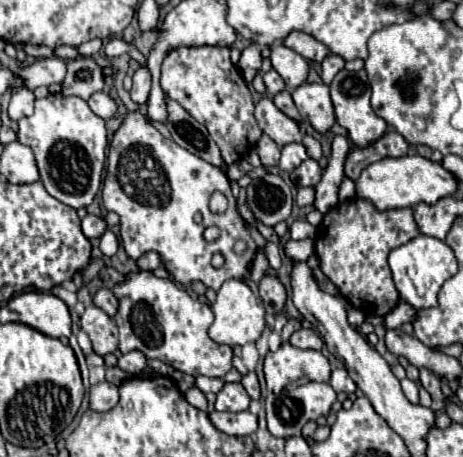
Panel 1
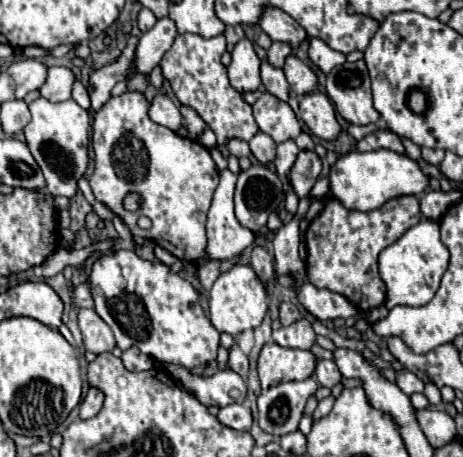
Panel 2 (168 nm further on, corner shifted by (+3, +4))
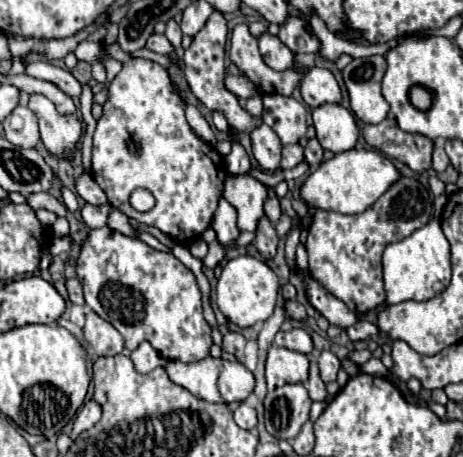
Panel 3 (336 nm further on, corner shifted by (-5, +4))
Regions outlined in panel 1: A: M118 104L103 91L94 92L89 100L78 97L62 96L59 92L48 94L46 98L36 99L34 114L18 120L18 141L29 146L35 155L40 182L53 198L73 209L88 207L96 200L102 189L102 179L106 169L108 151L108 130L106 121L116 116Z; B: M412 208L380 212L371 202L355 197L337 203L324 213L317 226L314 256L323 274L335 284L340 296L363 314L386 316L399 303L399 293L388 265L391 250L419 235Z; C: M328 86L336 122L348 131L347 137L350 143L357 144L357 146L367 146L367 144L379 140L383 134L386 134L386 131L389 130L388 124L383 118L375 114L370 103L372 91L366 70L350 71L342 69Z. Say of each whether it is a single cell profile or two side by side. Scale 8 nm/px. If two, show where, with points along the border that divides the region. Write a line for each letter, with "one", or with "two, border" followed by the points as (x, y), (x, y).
A: two, border (86, 100), (88, 107), (106, 120)
B: one
C: one

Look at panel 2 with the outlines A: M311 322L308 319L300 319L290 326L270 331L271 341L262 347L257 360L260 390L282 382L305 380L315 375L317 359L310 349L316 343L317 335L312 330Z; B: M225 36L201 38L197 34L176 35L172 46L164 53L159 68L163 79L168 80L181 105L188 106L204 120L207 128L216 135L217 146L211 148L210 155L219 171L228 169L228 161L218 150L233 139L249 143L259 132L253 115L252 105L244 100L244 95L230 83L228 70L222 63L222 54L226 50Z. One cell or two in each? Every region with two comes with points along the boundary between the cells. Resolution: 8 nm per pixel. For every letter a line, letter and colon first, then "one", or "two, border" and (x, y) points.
A: two, border (271, 341), (285, 347), (309, 350)
B: one

